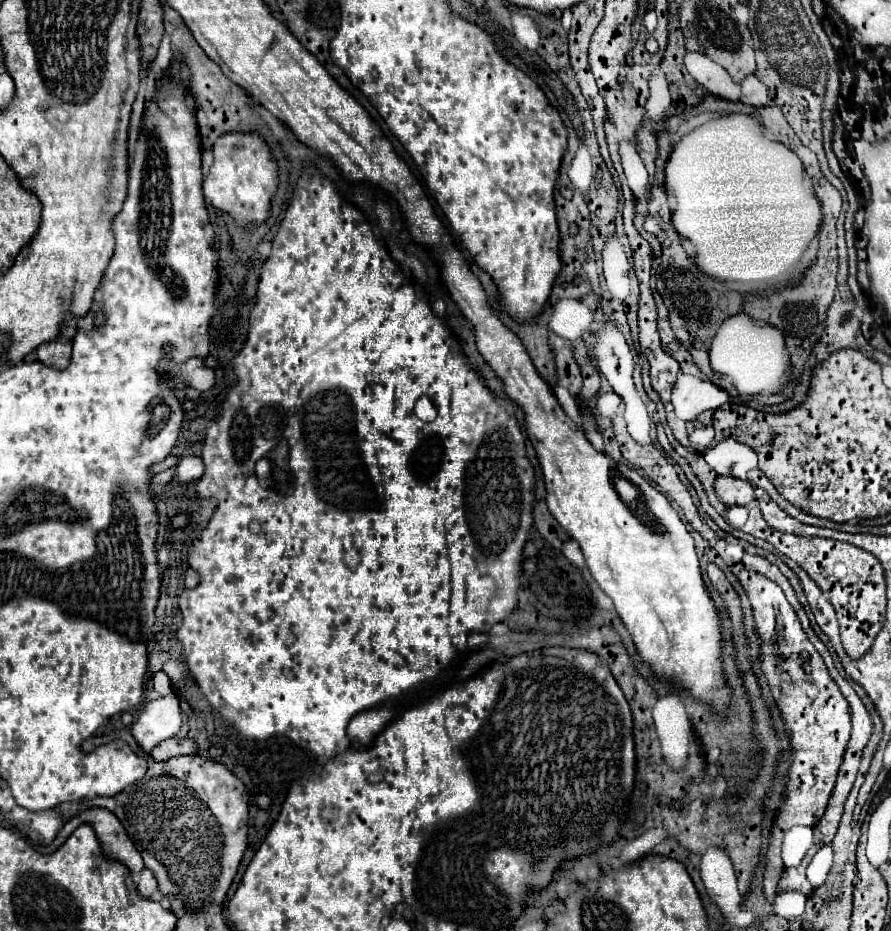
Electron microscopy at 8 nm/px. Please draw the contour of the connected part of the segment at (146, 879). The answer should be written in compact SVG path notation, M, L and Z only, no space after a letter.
M144 869L140 875L138 875L138 893L142 895L142 897L150 897L152 895L152 891L156 891L158 889L158 885L156 885L156 879L154 879L154 875L148 871L148 869Z

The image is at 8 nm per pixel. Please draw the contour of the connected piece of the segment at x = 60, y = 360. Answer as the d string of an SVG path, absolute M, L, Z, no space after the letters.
M60 339L42 343L42 345L36 349L36 357L38 357L44 365L54 367L54 369L66 369L68 363L70 363L70 355L72 355L72 345L70 345L70 343L62 343Z

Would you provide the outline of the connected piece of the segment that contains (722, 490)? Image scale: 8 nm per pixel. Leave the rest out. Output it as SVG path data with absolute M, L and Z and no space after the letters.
M718 477L716 483L718 499L732 507L732 505L750 505L754 501L754 487L750 481L734 479L734 477Z

